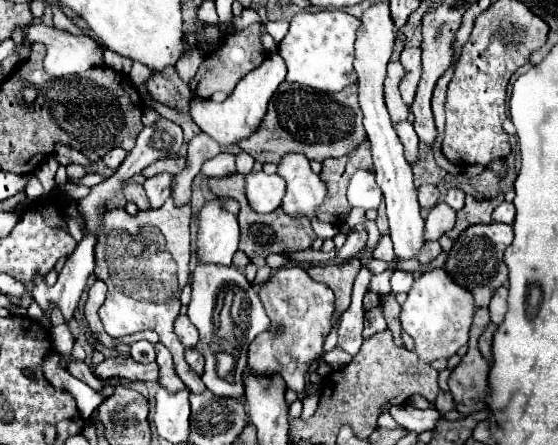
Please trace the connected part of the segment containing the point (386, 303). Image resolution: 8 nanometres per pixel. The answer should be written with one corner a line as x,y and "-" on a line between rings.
387,293
387,295
381,295
381,311
383,311
383,317
387,321
387,327
391,329
393,333
393,339
395,339
395,345
403,345
401,341
401,325
399,325
399,311
401,311
401,305
397,303
395,295
393,293

